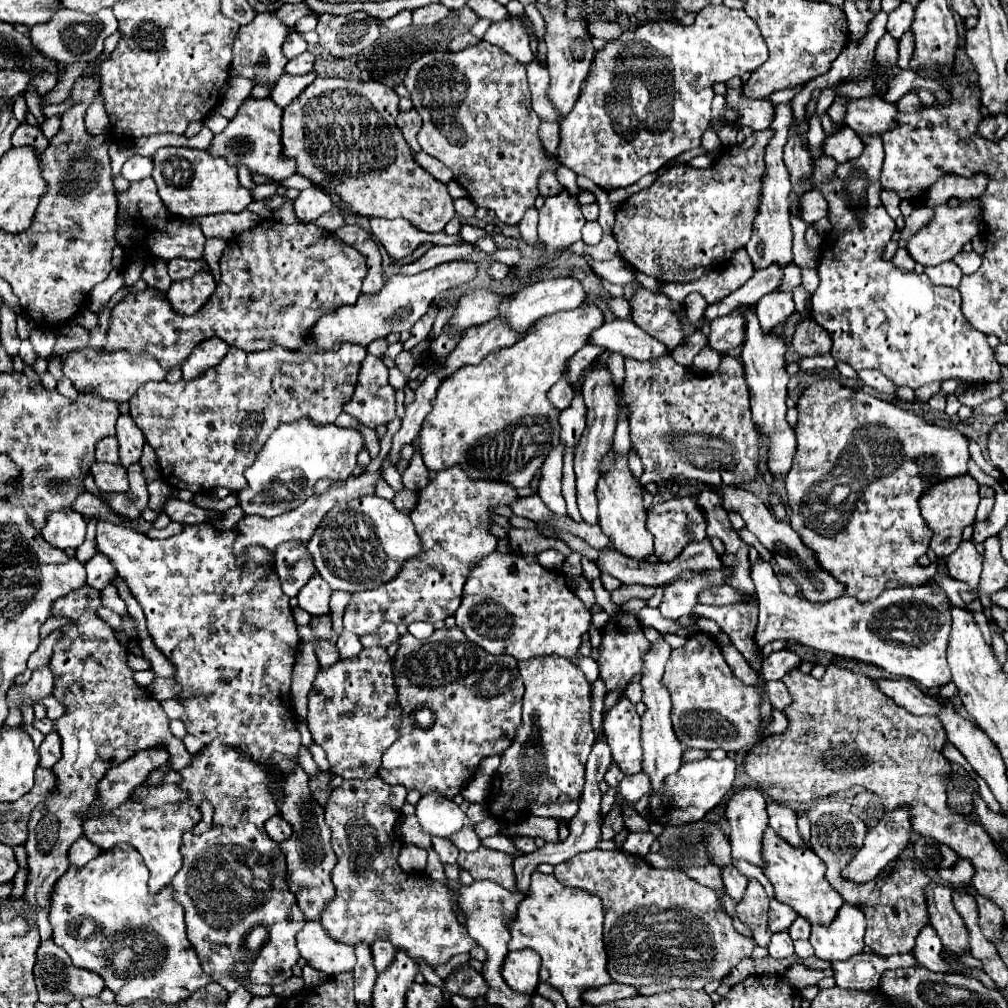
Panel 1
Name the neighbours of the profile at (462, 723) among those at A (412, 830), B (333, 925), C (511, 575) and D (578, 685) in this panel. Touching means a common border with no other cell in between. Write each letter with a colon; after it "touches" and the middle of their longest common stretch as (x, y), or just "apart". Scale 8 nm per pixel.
A: apart
B: touches (392, 784)
C: touches (482, 647)
D: touches (521, 706)

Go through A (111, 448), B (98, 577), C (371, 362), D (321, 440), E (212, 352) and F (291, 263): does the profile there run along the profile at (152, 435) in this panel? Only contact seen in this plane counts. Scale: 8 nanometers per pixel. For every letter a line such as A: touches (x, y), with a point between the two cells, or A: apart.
A: apart
B: apart
C: touches (357, 382)
D: touches (269, 438)
E: touches (208, 367)
F: touches (264, 348)

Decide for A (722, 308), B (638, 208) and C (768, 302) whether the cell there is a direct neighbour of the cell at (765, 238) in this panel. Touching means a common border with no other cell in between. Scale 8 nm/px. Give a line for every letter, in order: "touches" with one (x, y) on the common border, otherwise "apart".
A: touches (768, 267)
B: touches (762, 184)
C: apart

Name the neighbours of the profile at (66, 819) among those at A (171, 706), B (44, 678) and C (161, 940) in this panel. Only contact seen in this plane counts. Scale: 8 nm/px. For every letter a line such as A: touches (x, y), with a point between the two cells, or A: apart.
A: touches (165, 711)
B: touches (52, 678)
C: touches (59, 878)

